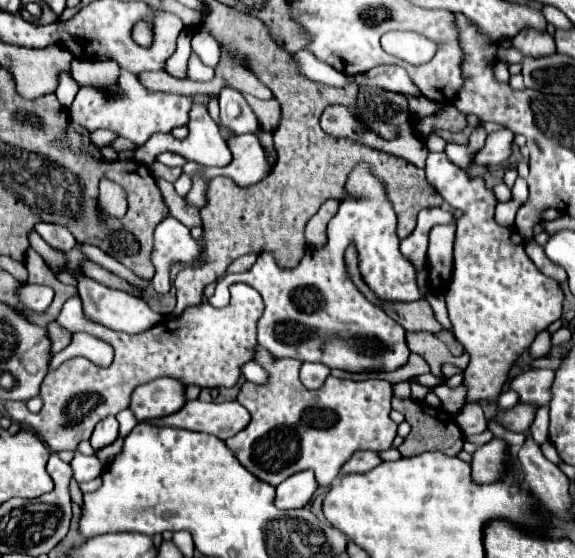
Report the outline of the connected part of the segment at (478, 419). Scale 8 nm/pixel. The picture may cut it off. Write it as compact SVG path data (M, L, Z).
M470 401L462 407L462 411L456 415L456 423L462 429L464 435L476 435L486 429L486 419L482 413L482 407L478 401Z

